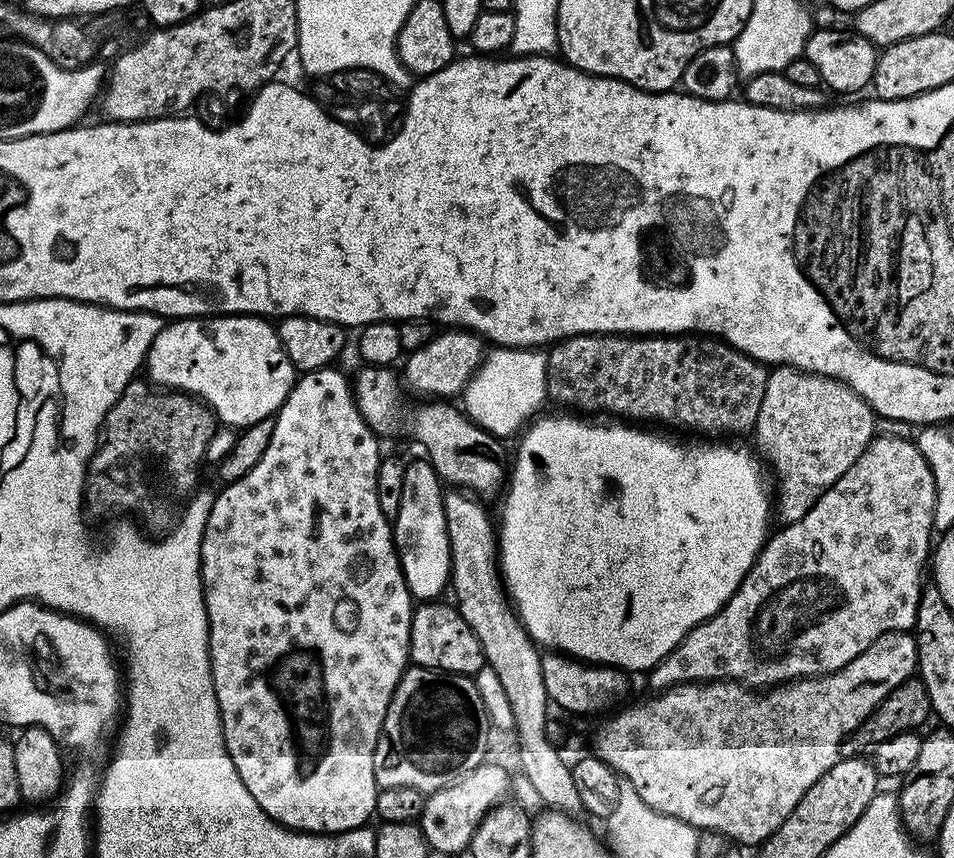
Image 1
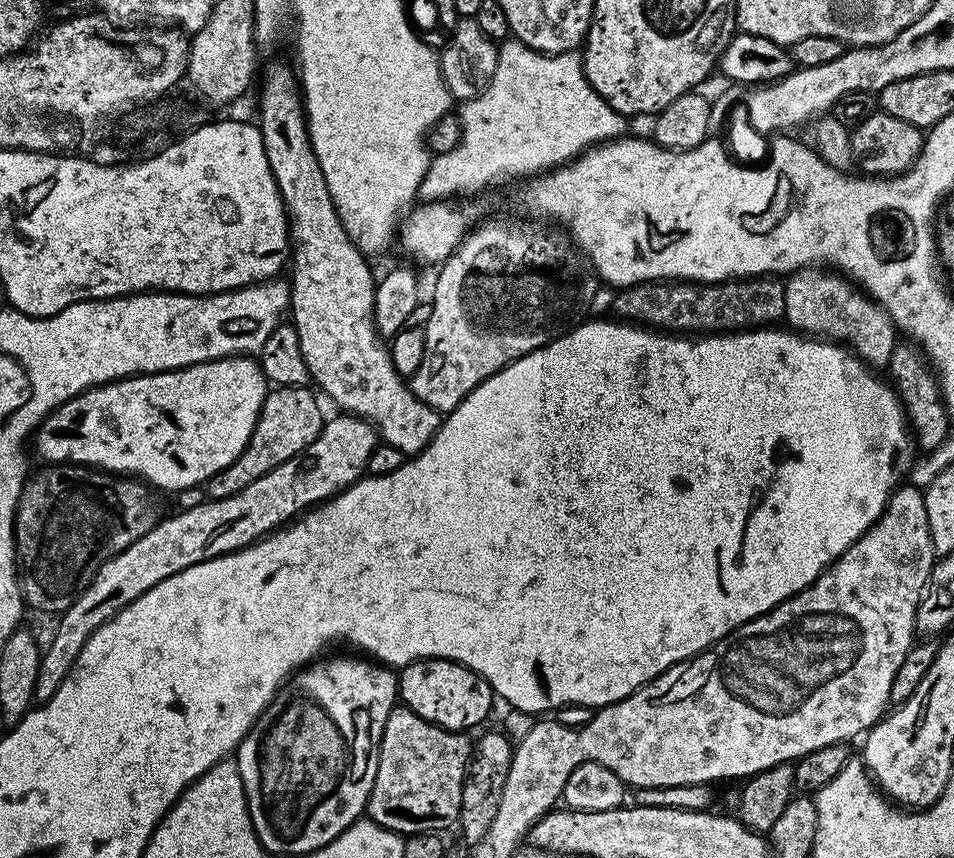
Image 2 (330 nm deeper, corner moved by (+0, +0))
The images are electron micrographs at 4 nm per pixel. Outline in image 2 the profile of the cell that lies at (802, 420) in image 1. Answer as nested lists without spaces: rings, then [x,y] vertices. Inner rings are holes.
[[[813,266],[791,273],[784,280],[784,293],[784,320],[791,331],[847,346],[869,369],[887,369],[898,343],[896,323],[890,318],[890,314],[886,314],[881,304],[861,291],[853,281],[835,270]]]

